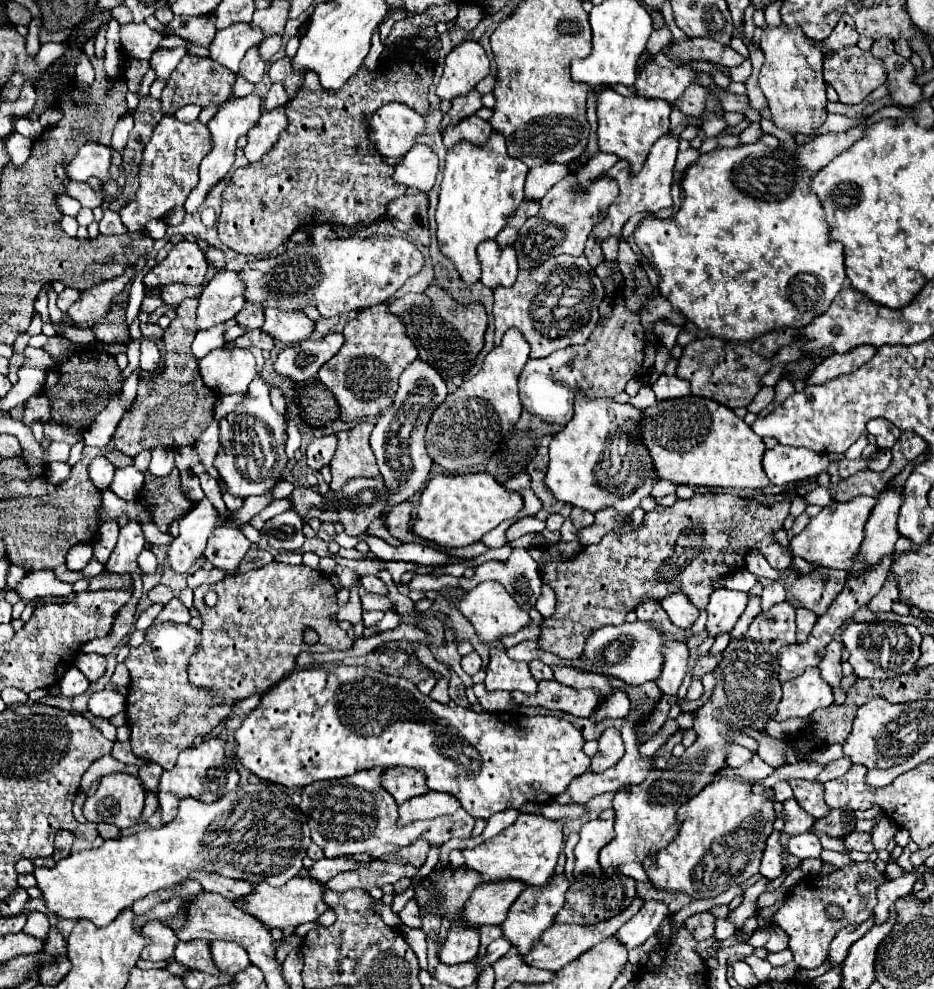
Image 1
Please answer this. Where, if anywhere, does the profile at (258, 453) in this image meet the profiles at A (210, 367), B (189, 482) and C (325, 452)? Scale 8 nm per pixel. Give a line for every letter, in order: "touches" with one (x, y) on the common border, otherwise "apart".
A: touches (250, 383)
B: apart
C: apart

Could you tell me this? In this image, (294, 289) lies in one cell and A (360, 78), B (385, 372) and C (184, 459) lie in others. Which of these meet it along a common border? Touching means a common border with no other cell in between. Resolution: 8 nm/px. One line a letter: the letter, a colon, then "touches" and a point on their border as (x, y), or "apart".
A: touches (323, 222)
B: touches (372, 305)
C: apart

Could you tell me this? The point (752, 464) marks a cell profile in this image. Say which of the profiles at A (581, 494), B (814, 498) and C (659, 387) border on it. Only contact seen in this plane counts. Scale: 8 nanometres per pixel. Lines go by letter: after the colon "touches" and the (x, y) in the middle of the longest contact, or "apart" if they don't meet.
A: touches (647, 446)
B: apart
C: touches (675, 398)

